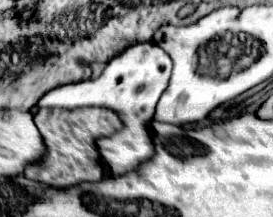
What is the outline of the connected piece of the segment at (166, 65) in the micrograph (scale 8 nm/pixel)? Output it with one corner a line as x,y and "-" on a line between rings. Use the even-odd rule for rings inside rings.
142,42
124,48
118,56
114,56
102,74
98,78
80,80
74,84
62,84
46,92
36,106
60,106
60,108
74,108
74,106
104,106
114,108
114,112
120,112
120,118
124,122
124,128
108,138
98,138
94,144
98,146
98,154
102,162
112,170
114,176
126,174
138,166
138,162
150,158
152,144
150,144
150,120
154,118
154,108
158,98
168,86
172,72
170,56
156,46
154,42

